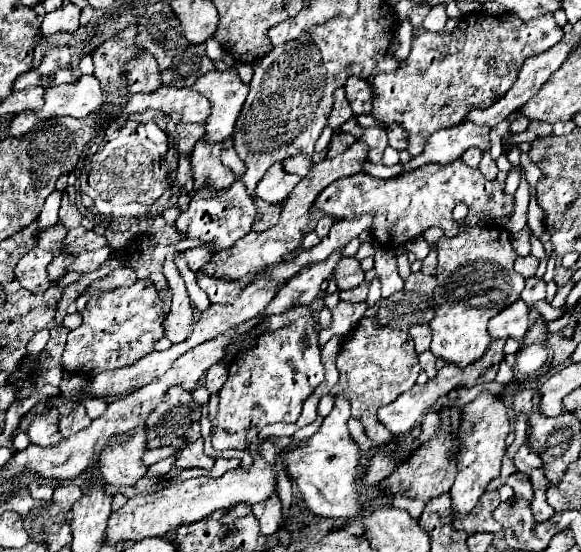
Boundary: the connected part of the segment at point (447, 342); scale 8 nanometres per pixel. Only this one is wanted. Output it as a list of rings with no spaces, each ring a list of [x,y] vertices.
[[[458,205],[454,219],[460,223],[460,233],[452,239],[442,237],[436,245],[438,265],[434,277],[438,285],[434,289],[434,319],[430,321],[430,351],[456,367],[468,367],[484,355],[492,341],[486,329],[488,321],[512,305],[524,289],[524,277],[514,271],[516,251],[510,243],[510,233],[498,225],[468,227],[464,225],[466,215],[468,207]]]

